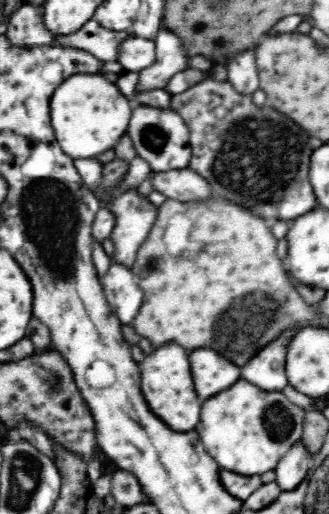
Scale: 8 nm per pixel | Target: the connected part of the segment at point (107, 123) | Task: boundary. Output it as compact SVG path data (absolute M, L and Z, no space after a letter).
M74 74L67 78L53 94L49 109L54 136L61 148L71 158L93 158L115 148L126 134L132 115L133 103L127 99L114 82L104 74Z

